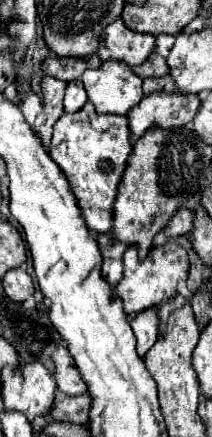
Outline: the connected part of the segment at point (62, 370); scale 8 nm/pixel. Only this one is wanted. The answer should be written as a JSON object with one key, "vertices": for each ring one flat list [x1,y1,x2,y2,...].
{"vertices":[[60,347,54,353,54,363,56,363,54,379,60,391,64,391,70,397,84,395,88,391,88,385,80,379,80,371,76,371,76,363,72,363,72,355,68,355,66,347]]}

